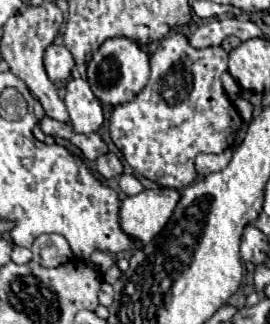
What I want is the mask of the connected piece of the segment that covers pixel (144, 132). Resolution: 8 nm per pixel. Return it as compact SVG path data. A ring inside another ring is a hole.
M176 31L158 43L158 49L150 57L150 69L152 73L148 85L132 101L116 105L110 113L110 137L136 175L162 187L182 189L198 177L194 157L198 153L222 153L234 143L242 127L242 117L228 99L220 81L220 75L228 69L228 53L220 45L196 49L190 45L186 35Z

